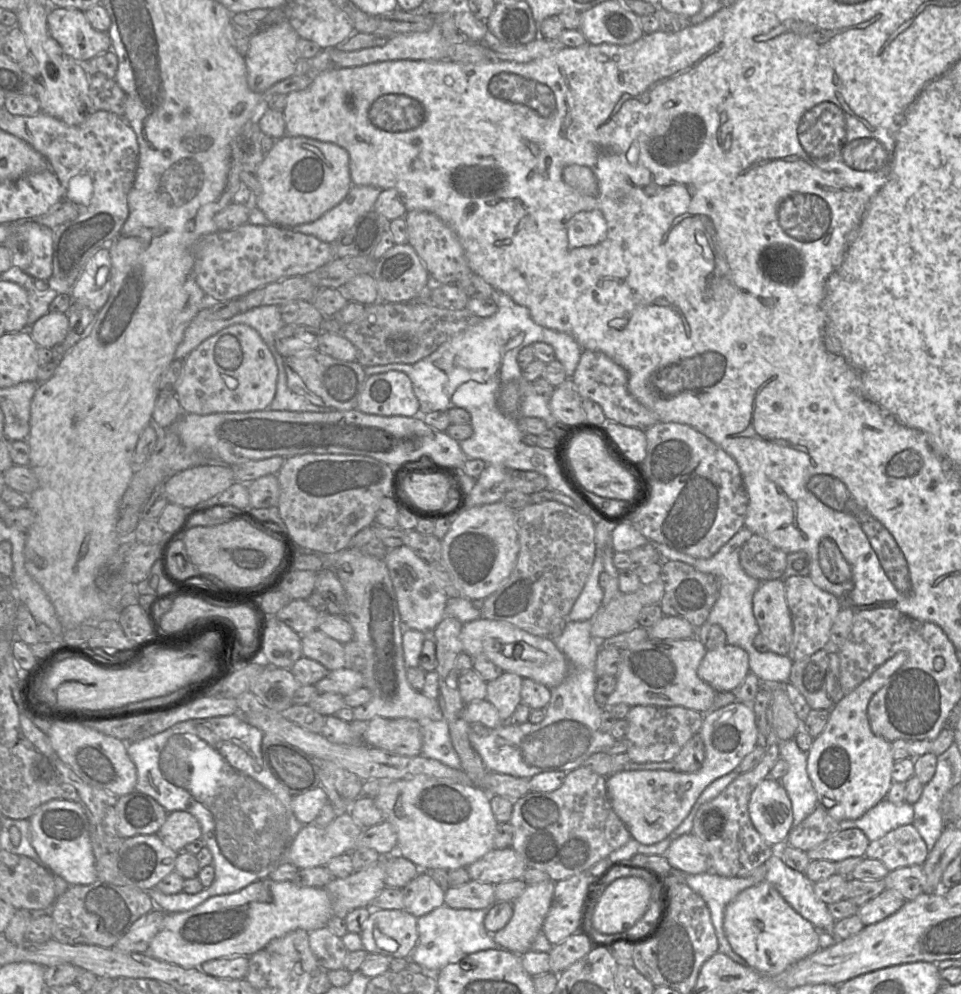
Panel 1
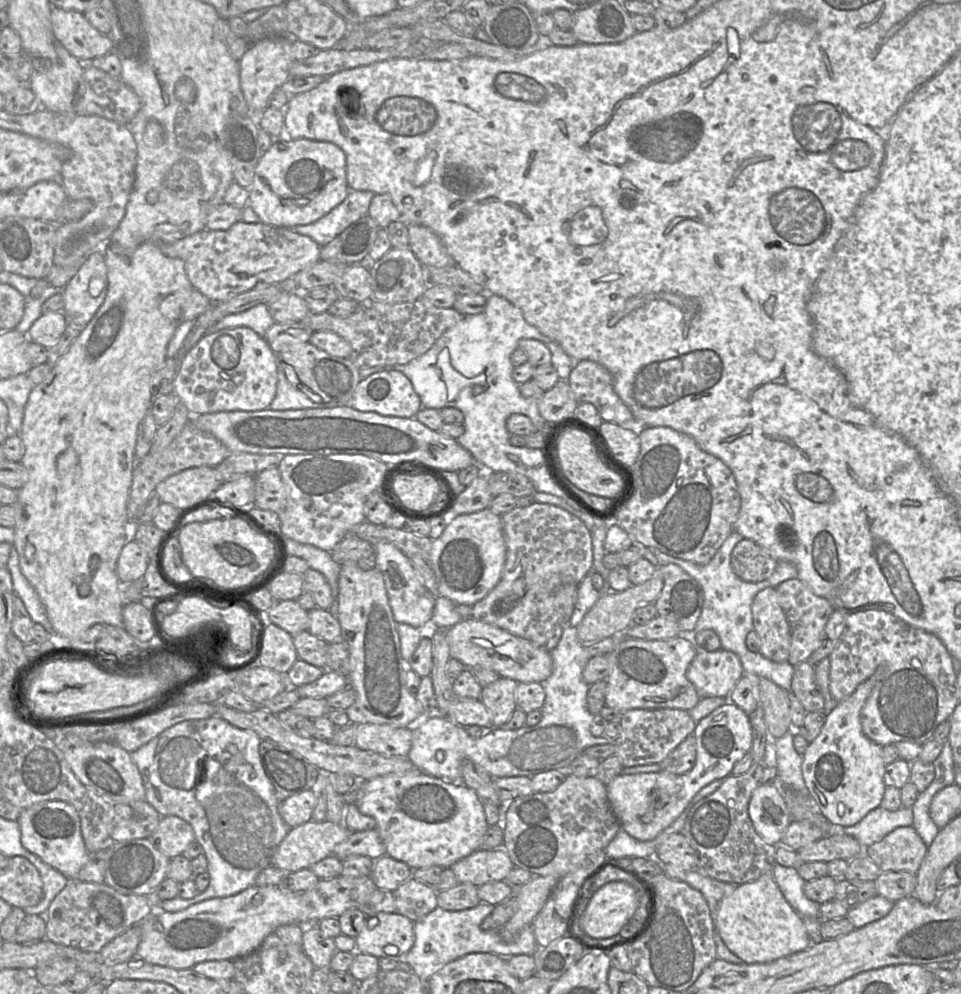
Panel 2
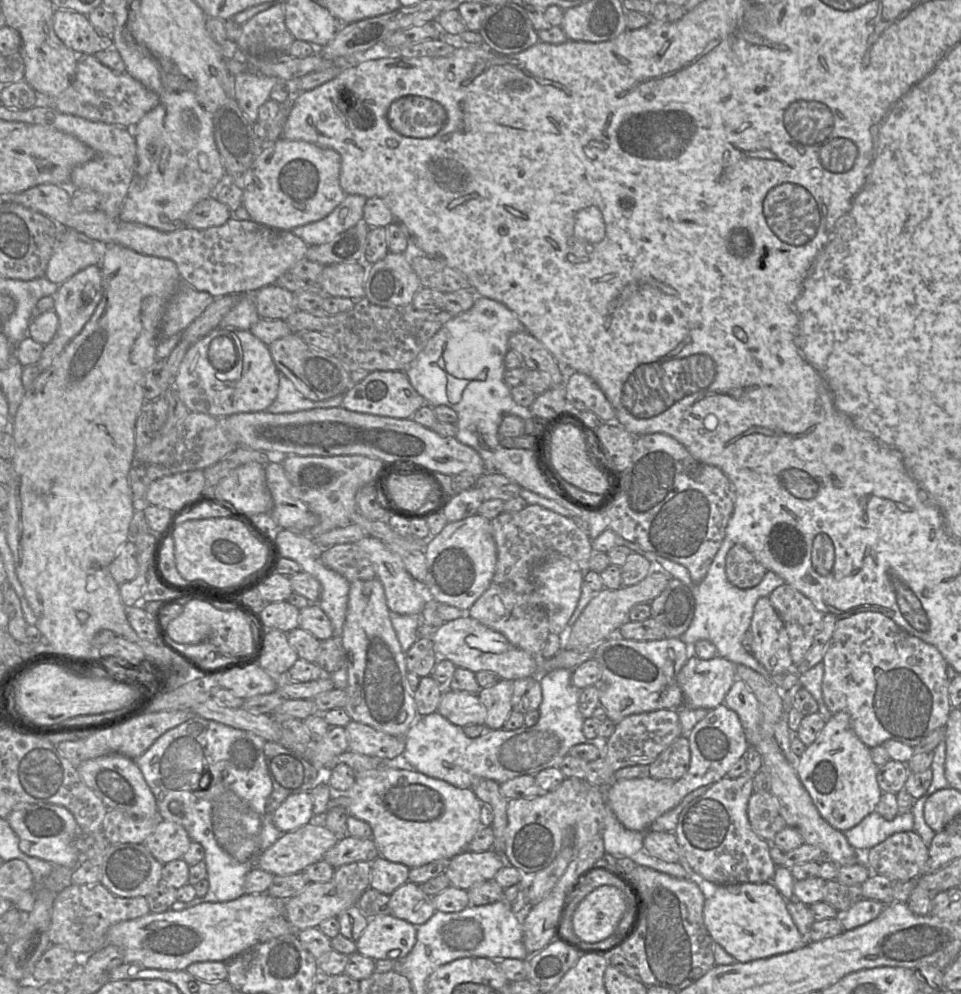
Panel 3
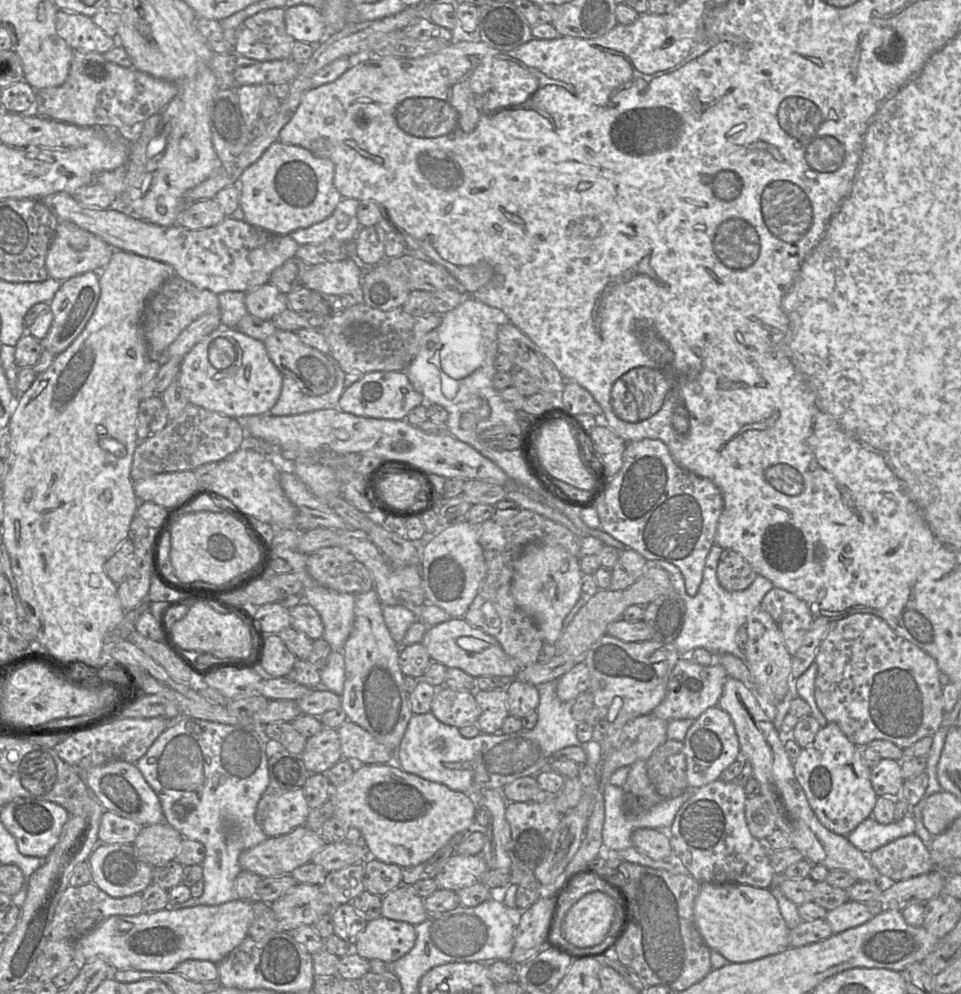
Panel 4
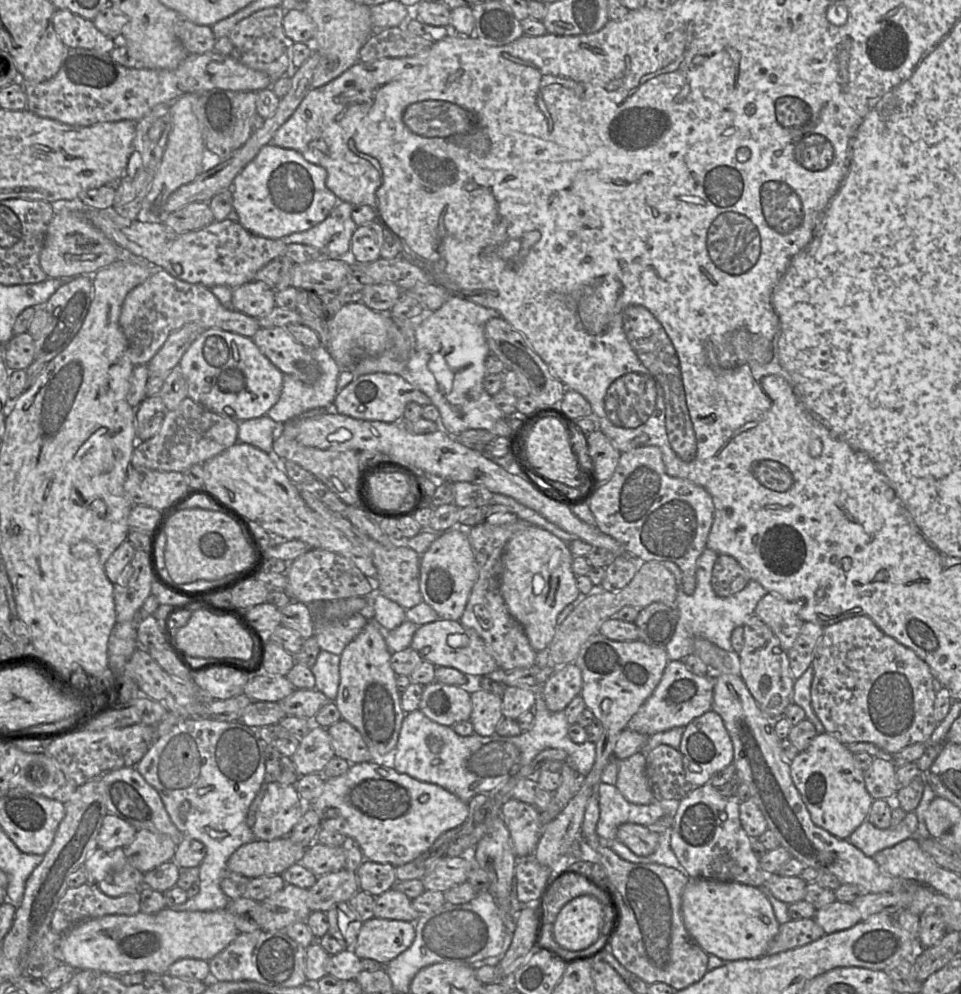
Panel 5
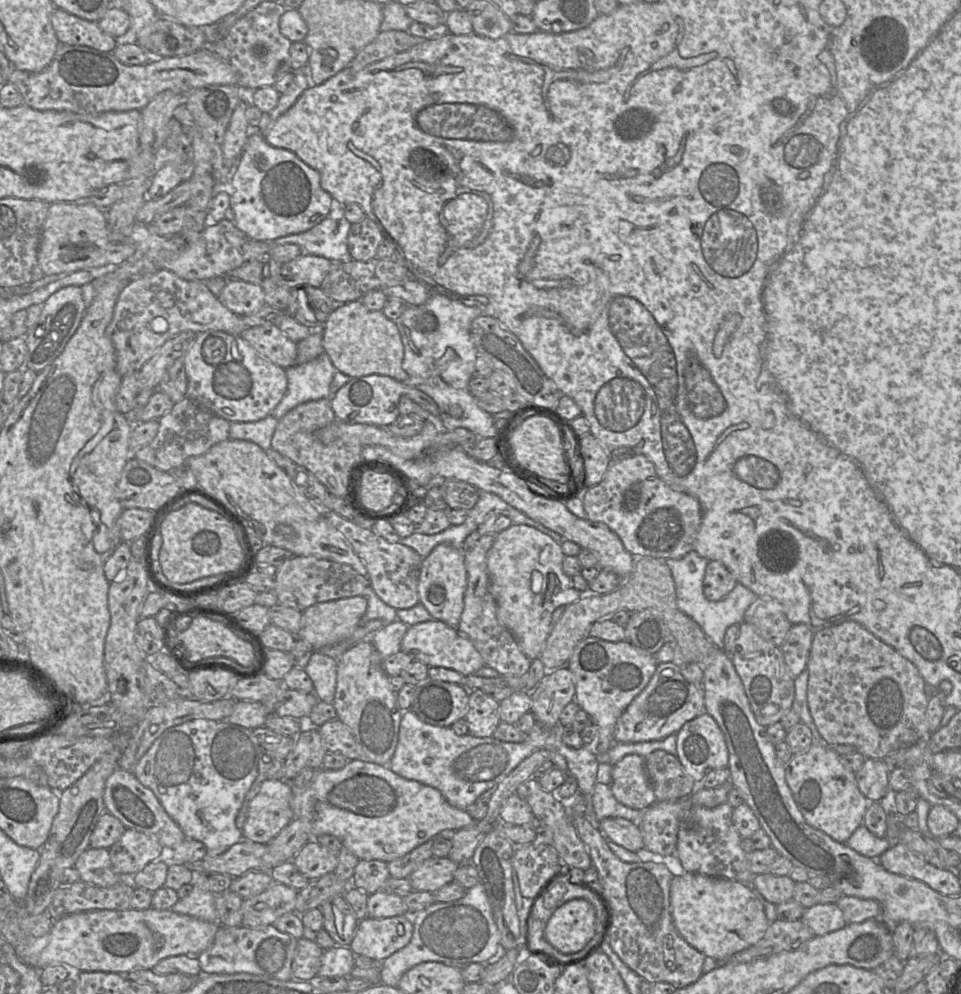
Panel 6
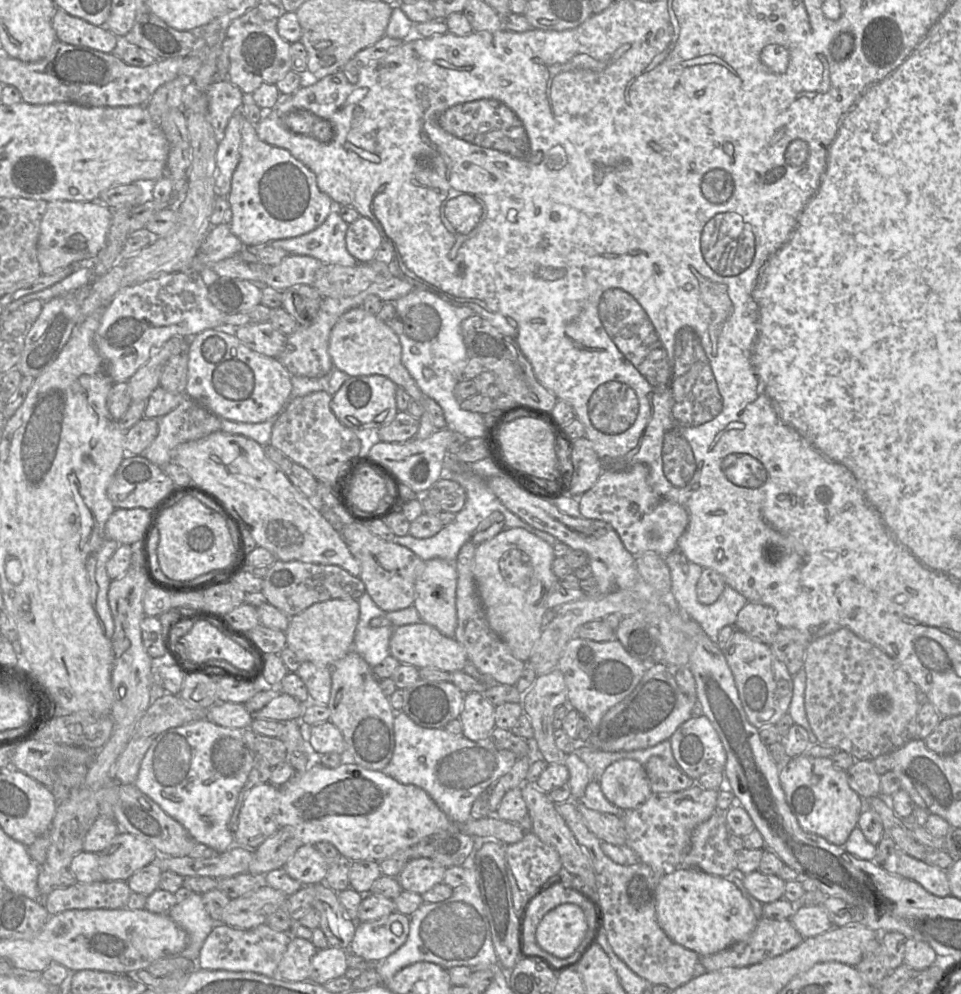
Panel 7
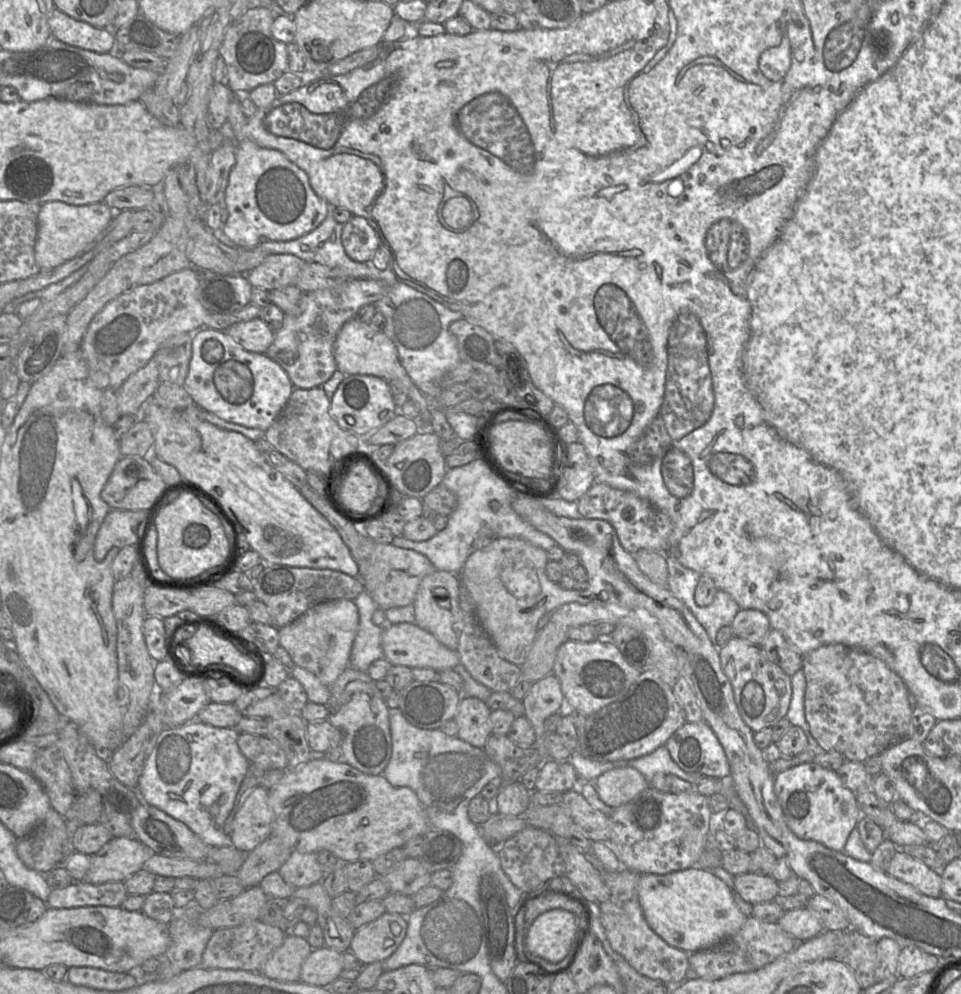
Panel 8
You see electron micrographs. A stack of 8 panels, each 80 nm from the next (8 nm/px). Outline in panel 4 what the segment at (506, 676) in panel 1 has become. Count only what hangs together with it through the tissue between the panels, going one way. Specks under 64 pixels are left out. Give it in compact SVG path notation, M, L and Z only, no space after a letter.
M506 687L486 691L477 689L474 691L474 696L480 708L480 716L476 725L481 733L499 733L504 720L509 715Z

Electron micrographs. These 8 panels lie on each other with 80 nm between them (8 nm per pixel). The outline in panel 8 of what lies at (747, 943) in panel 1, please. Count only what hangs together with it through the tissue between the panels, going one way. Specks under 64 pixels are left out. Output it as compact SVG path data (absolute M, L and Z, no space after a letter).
M693 867L667 874L642 874L637 886L639 902L649 927L672 947L693 953L713 947L736 934L747 917L734 901L730 888L710 870Z

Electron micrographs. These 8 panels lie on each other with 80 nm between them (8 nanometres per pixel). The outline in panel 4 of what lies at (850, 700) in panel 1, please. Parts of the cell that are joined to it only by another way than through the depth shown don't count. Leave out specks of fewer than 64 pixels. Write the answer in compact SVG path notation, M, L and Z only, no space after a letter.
M831 722L822 727L814 741L802 749L794 761L794 773L815 815L832 832L847 836L862 821L872 816L878 795L871 783L871 769L866 765L859 746L852 743L836 723Z

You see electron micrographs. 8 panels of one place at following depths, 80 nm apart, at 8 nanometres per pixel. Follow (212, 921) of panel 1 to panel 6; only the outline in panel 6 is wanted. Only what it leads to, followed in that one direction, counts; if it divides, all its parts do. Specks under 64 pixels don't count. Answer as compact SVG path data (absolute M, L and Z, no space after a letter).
M92 910L70 914L54 921L48 933L48 944L37 957L37 967L44 969L52 965L73 967L82 972L111 972L125 975L135 970L152 970L161 960L186 955L195 958L214 941L219 923L207 922L170 910Z

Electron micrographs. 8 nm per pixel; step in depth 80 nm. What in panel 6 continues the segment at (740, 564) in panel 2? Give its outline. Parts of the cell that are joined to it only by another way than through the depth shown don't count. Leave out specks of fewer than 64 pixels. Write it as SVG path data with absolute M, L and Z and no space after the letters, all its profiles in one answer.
M709 561L703 580L703 593L709 601L719 601L736 586L737 580L720 561Z

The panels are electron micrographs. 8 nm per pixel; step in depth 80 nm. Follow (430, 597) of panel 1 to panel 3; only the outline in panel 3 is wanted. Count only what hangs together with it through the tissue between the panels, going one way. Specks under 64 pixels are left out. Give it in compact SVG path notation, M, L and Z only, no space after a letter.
M367 535L363 539L357 541L356 544L372 562L376 578L383 584L389 610L401 615L420 615L427 604L428 587L424 583L414 579L406 570L401 558L391 551L387 544L379 538Z

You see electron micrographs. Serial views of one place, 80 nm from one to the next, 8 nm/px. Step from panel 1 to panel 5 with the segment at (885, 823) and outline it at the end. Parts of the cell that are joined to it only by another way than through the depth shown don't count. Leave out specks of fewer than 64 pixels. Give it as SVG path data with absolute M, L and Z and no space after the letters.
M865 820L847 840L866 856L872 857L877 852L910 837L912 837L912 832L904 821L895 828L879 829Z

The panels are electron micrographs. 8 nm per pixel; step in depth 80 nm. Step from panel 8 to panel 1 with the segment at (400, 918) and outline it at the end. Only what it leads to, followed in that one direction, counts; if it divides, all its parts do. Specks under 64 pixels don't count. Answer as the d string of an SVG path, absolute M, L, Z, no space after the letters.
M372 909L360 937L368 953L410 959L418 943L417 918L405 909Z

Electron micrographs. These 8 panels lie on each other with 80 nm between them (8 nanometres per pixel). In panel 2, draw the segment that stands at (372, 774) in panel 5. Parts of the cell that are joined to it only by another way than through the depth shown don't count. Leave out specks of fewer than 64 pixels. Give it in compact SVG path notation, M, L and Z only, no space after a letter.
M424 772L389 774L360 781L359 811L374 818L377 831L385 845L386 855L406 863L413 870L440 866L450 868L454 863L480 849L489 826L483 800L461 782L450 782Z

